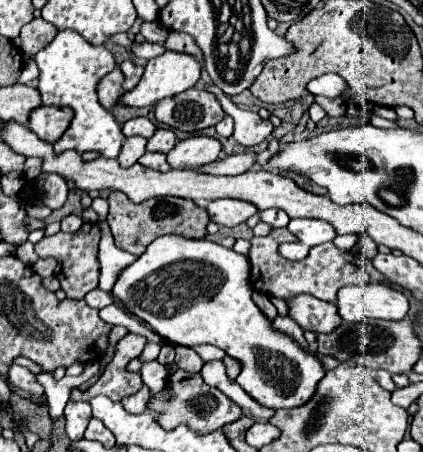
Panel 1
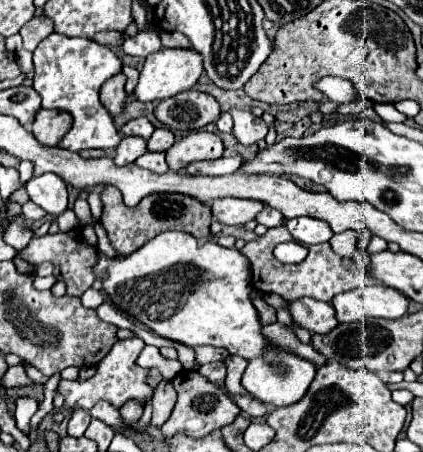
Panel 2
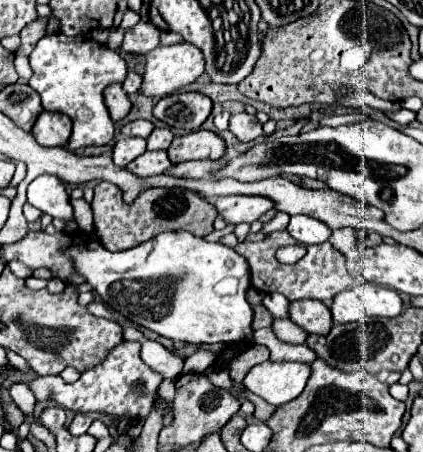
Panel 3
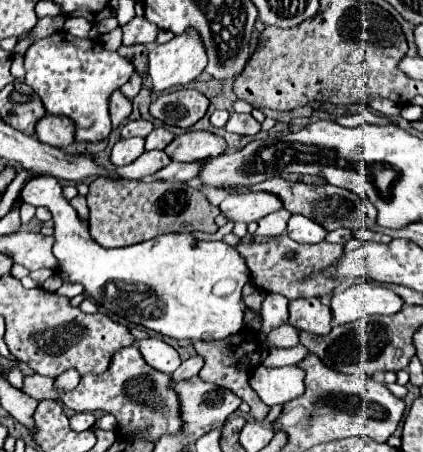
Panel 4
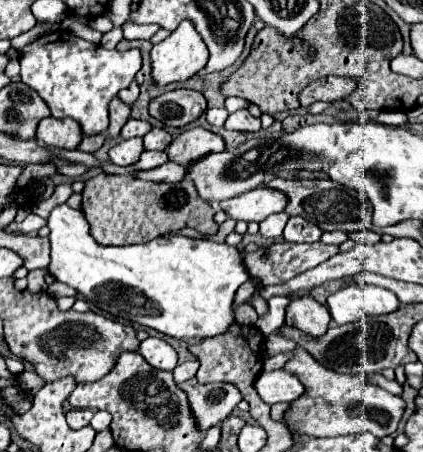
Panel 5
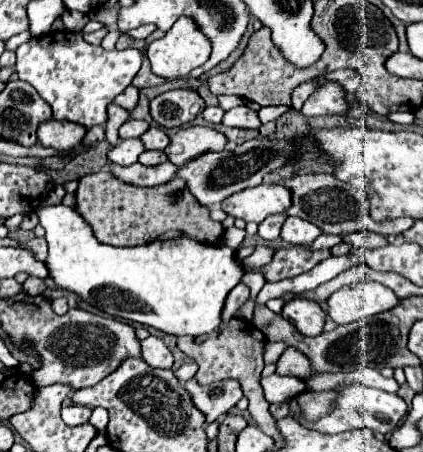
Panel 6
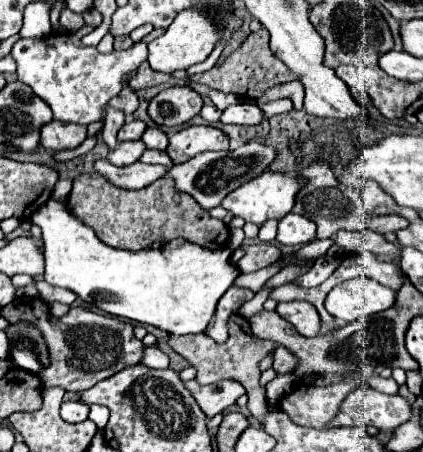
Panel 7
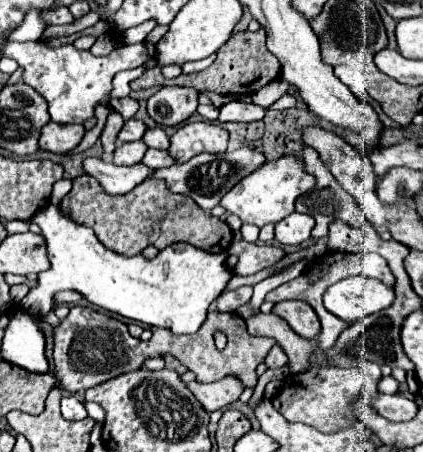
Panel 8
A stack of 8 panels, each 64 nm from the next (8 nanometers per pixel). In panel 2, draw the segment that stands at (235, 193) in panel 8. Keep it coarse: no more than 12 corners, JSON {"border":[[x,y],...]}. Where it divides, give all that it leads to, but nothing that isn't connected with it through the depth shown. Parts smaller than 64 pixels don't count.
{"border":[[218,198],[212,216],[238,226],[254,220],[262,204],[240,198]]}

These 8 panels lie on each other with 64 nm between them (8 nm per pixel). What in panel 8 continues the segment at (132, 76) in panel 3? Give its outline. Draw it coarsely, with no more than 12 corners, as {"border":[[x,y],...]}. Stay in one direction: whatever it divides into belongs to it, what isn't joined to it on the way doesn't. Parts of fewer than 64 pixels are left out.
{"border":[[130,96],[110,98],[110,104],[124,120],[132,118],[138,102]]}

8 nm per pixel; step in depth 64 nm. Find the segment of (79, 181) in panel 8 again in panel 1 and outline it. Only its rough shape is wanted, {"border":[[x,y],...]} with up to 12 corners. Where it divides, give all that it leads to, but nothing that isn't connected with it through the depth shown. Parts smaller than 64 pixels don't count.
{"border":[[112,192],[108,226],[140,256],[166,234],[204,238],[208,212],[184,198],[134,204]]}

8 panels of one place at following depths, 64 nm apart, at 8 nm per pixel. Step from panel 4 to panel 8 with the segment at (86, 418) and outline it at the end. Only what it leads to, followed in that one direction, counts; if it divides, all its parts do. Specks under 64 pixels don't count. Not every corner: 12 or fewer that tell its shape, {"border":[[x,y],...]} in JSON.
{"border":[[62,398],[66,420],[84,420],[86,408],[78,398]]}

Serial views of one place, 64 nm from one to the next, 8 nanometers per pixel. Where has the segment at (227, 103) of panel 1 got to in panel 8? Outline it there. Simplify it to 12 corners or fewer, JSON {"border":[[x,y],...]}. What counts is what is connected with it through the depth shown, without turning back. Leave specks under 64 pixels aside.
{"border":[[234,100],[220,108],[220,122],[256,122],[266,110]]}

